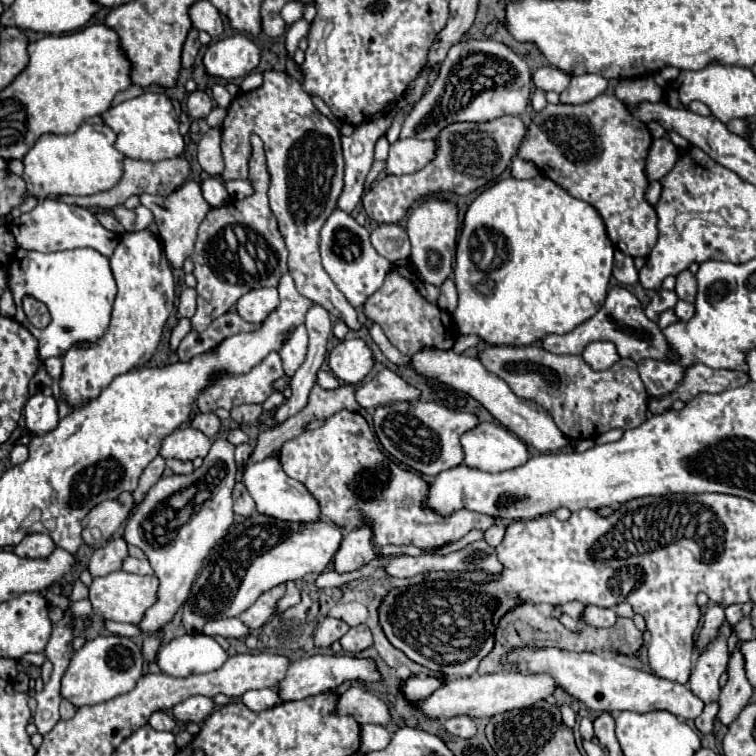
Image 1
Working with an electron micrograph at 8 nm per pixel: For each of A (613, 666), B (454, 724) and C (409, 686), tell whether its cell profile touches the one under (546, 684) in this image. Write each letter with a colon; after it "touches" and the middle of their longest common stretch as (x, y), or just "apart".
A: touches (537, 673)
B: touches (460, 715)
C: touches (431, 693)

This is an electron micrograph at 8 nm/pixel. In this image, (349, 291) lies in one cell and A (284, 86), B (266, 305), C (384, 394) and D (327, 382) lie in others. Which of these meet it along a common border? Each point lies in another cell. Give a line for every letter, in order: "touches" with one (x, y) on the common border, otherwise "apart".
A: touches (324, 268)
B: apart
C: apart
D: apart

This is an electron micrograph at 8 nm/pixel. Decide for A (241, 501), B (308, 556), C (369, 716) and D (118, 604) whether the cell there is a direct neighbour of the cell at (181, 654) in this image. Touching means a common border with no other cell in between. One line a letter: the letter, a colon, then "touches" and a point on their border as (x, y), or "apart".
A: apart
B: touches (193, 633)
C: apart
D: apart

